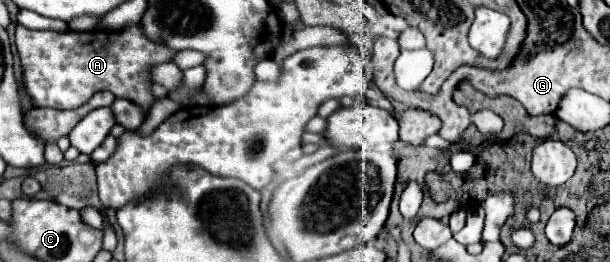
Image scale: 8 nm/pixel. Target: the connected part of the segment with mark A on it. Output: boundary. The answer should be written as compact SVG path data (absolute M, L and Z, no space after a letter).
M16 25L16 49L22 63L24 89L32 97L34 107L52 107L52 109L78 109L84 105L96 91L112 91L116 97L140 103L148 107L148 93L152 79L148 77L148 69L170 61L174 55L172 49L152 43L144 37L140 25L132 25L122 31L32 31L22 25Z

